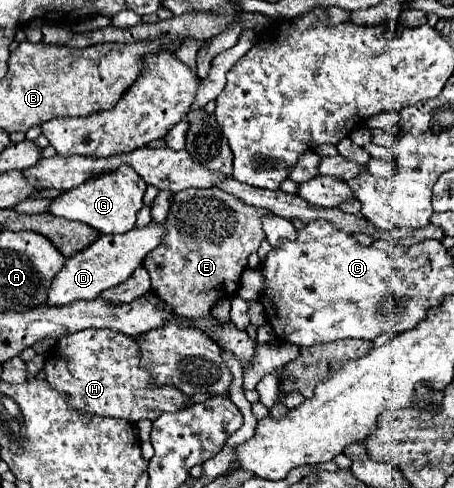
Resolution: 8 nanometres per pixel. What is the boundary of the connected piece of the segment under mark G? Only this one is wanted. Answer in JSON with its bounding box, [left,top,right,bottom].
[48,166,146,234]

